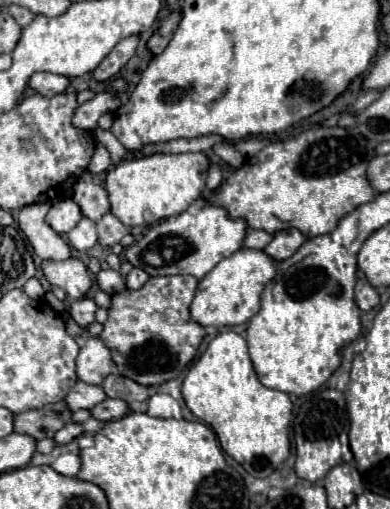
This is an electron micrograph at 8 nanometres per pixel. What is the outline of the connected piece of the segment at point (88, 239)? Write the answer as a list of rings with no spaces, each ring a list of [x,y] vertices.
[[[81,218],[81,222],[67,234],[67,242],[79,252],[91,250],[95,246],[95,242],[97,242],[95,222],[89,220],[89,218]]]

